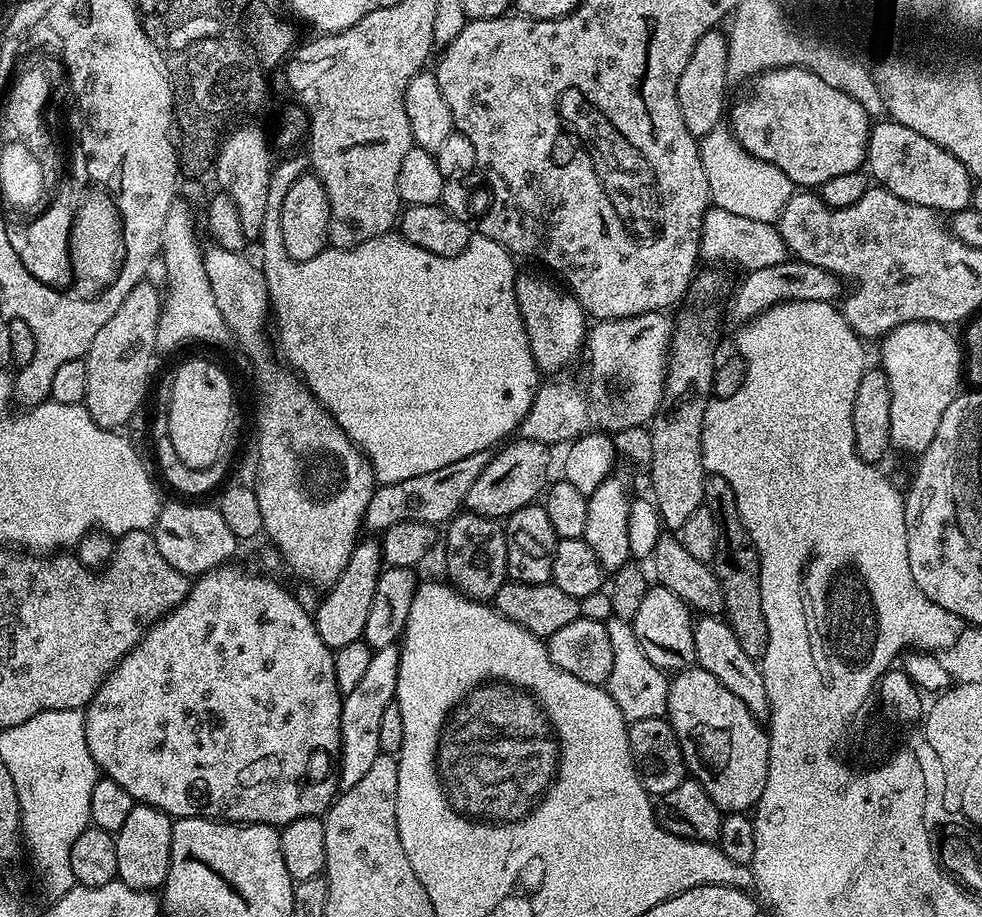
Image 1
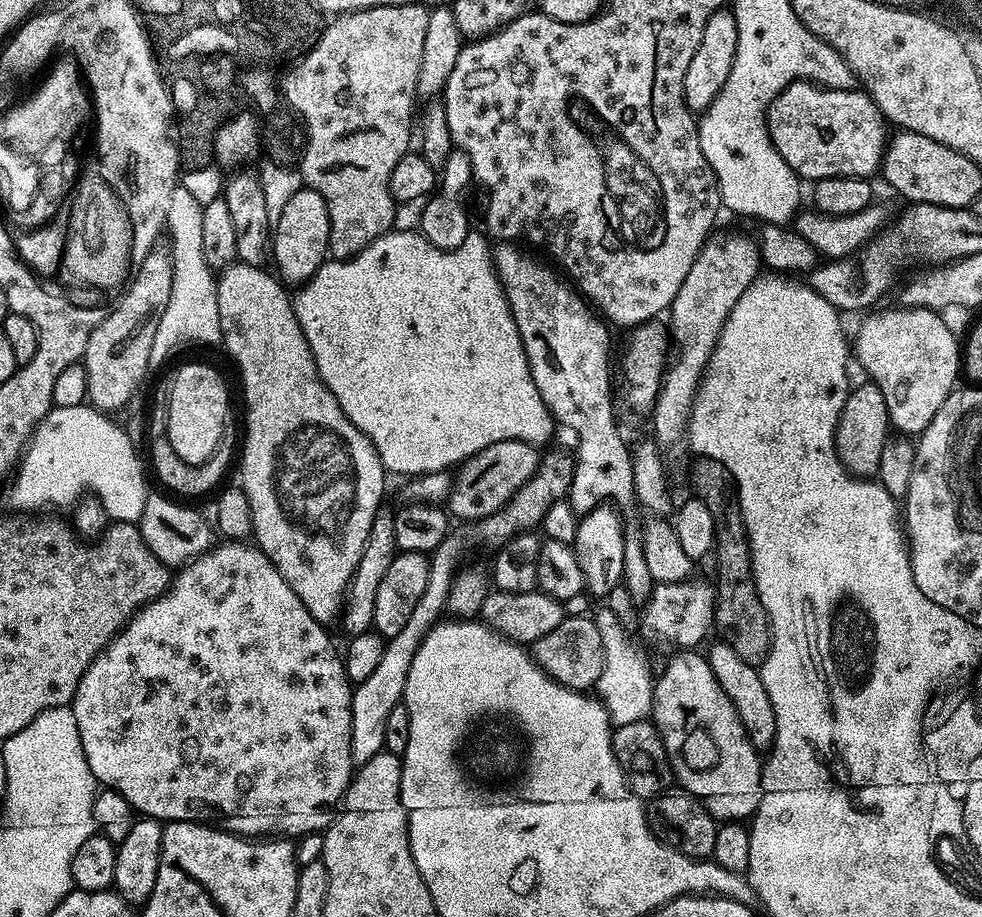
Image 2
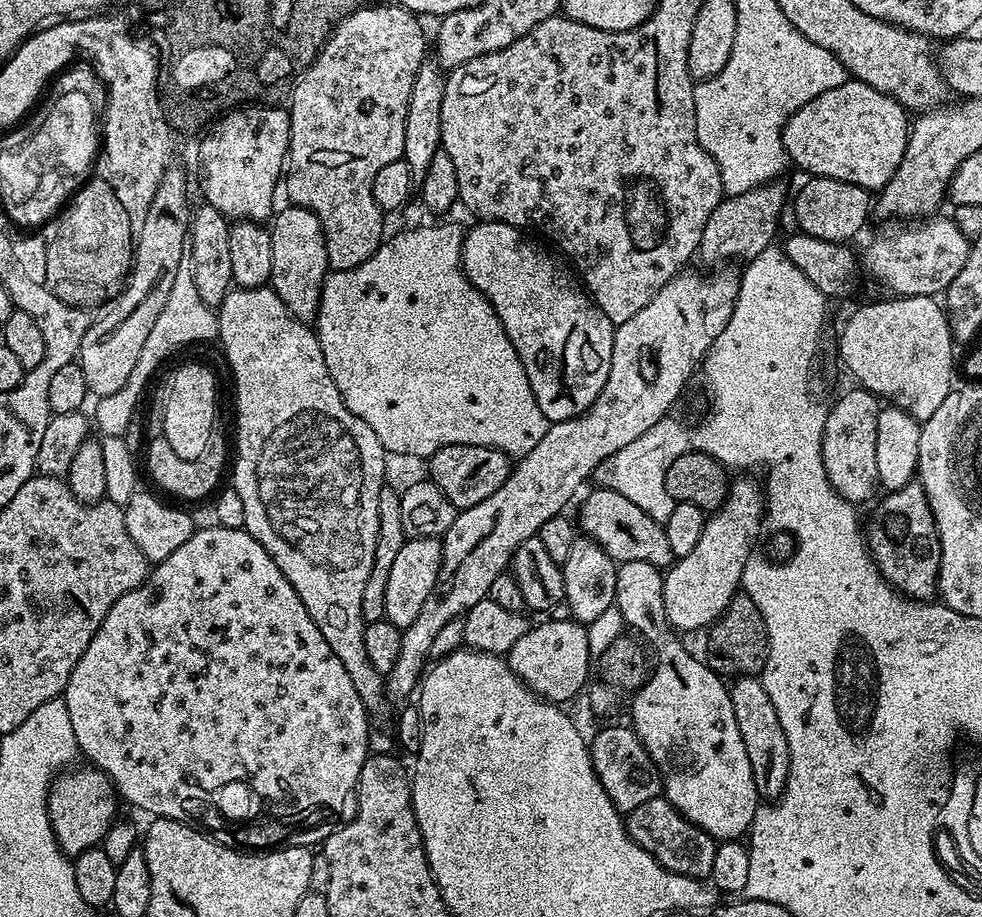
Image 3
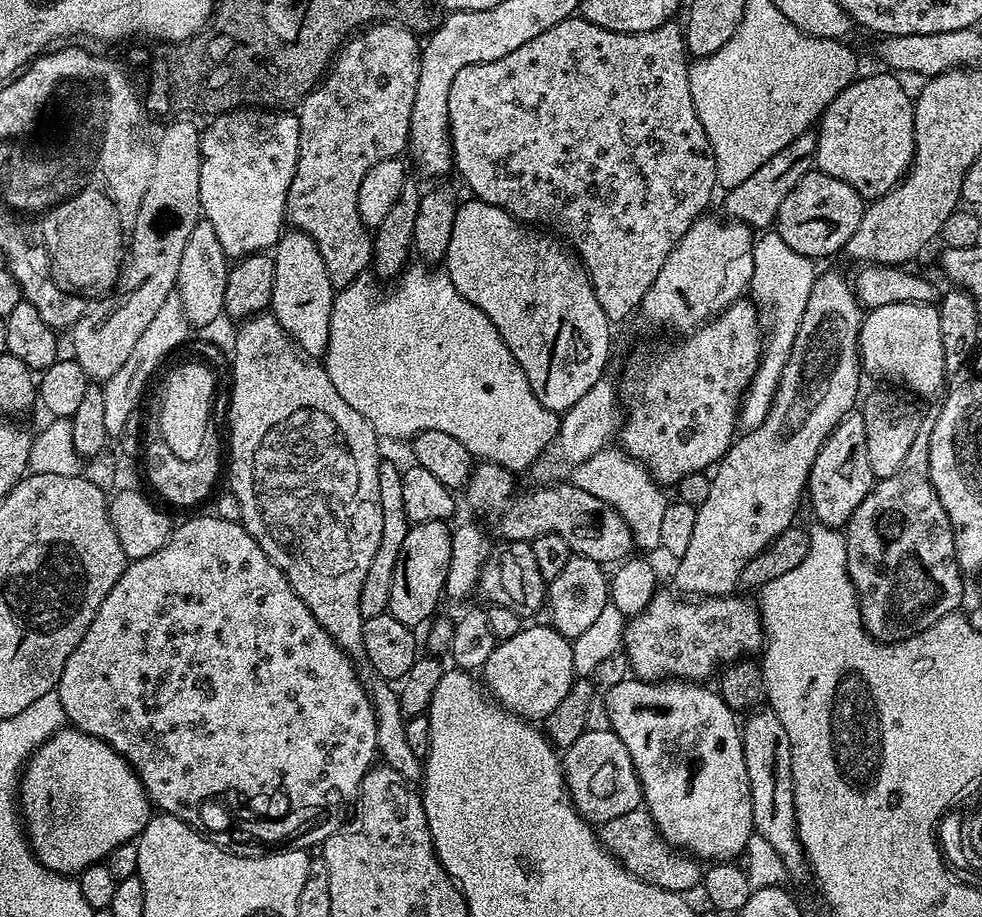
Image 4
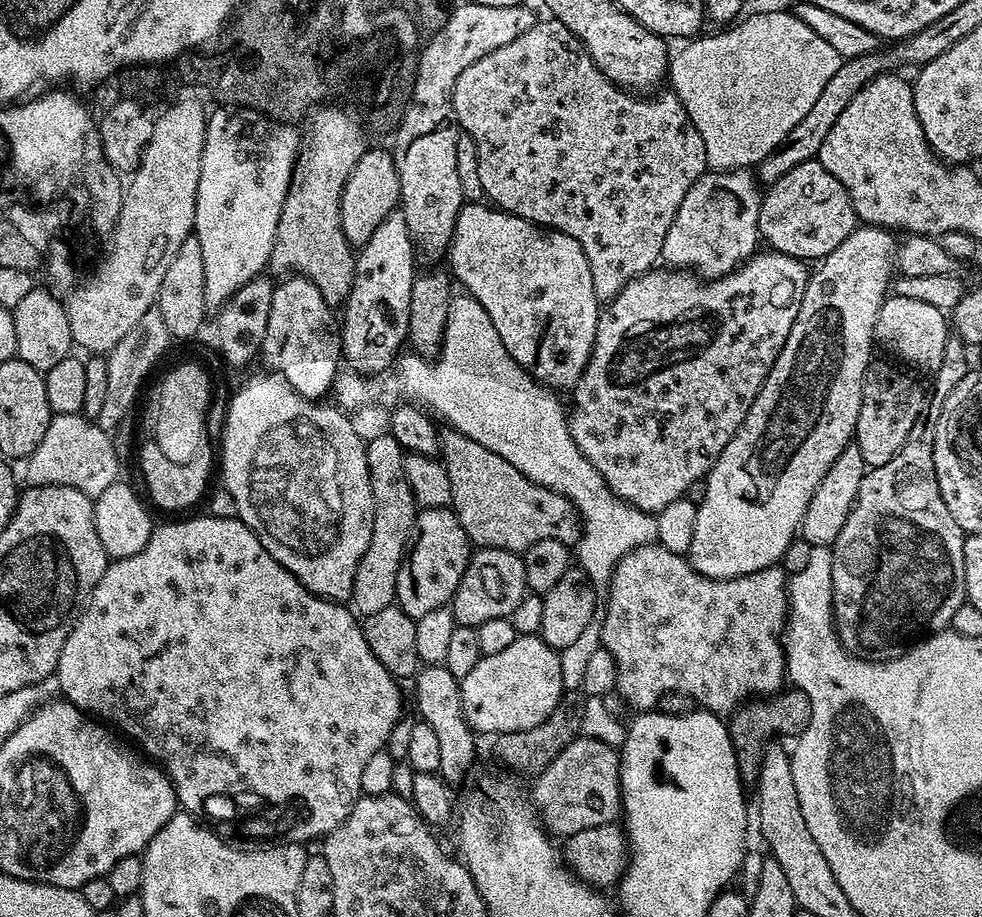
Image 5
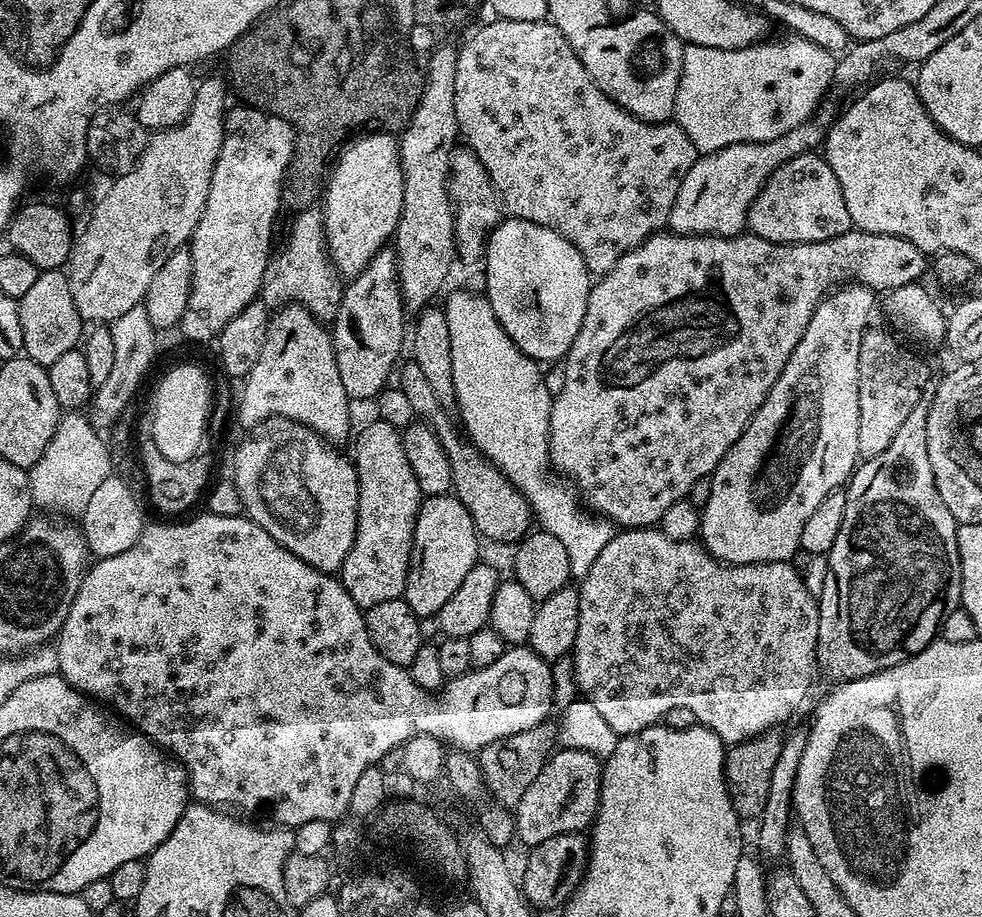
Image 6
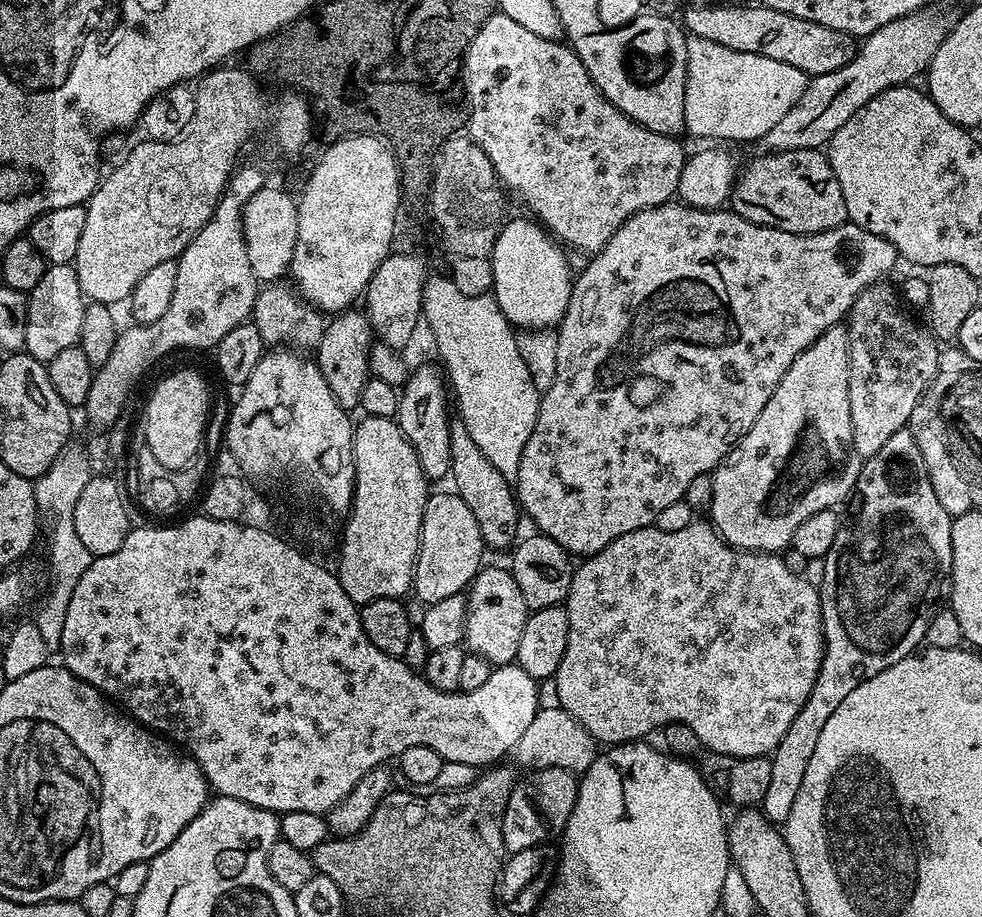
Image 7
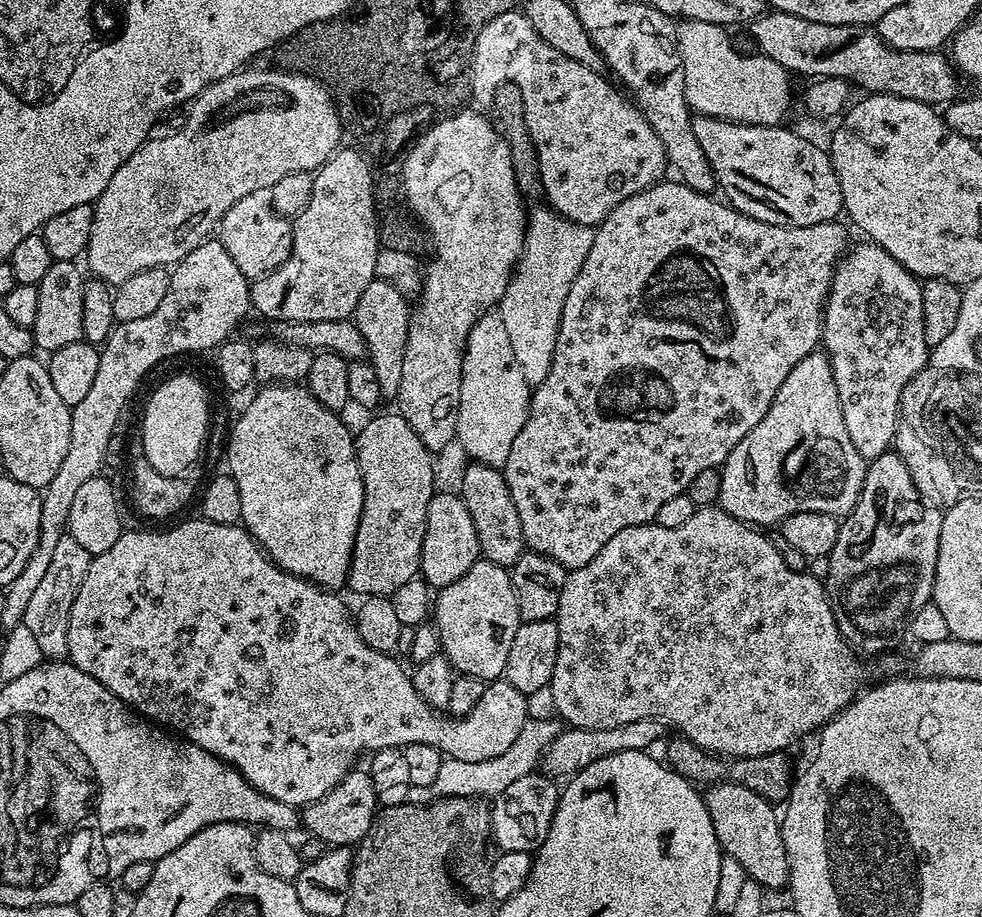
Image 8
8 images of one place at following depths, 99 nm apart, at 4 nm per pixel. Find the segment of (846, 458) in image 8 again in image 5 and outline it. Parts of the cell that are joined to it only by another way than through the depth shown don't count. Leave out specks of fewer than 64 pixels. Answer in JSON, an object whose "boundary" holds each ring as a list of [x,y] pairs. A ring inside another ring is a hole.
{"boundary":[[[864,224],[857,226],[848,235],[846,242],[842,242],[831,254],[815,265],[814,271],[808,278],[806,294],[802,294],[802,306],[798,306],[798,318],[794,318],[794,326],[790,326],[790,338],[786,338],[786,346],[782,346],[782,354],[778,354],[766,382],[758,390],[758,398],[754,402],[754,406],[750,406],[750,414],[746,414],[742,426],[738,426],[738,434],[734,434],[734,438],[730,438],[730,442],[726,442],[726,450],[722,450],[722,454],[714,462],[712,469],[708,471],[706,483],[703,485],[703,488],[705,487],[704,501],[701,499],[698,504],[698,522],[694,522],[694,538],[690,542],[690,550],[687,555],[694,570],[698,570],[698,574],[715,580],[729,580],[763,568],[771,568],[781,563],[780,559],[787,554],[792,539],[794,541],[797,539],[800,523],[806,514],[806,506],[810,506],[810,498],[814,498],[814,490],[818,490],[818,482],[822,482],[822,478],[826,478],[826,470],[830,470],[830,466],[834,466],[834,460],[838,458],[838,454],[842,454],[842,450],[846,450],[846,446],[853,443],[858,422],[858,410],[862,406],[864,371],[874,360],[872,344],[874,345],[876,340],[878,310],[884,305],[890,292],[897,247],[897,237],[889,229]]]}

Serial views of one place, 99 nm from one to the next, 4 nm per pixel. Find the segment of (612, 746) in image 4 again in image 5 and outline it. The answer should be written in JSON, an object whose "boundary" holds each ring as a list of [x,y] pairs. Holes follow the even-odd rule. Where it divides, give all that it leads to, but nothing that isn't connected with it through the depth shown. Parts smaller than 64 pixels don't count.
{"boundary":[[[583,734],[577,736],[550,766],[546,766],[539,776],[535,777],[536,784],[530,791],[530,803],[538,817],[539,823],[553,837],[567,838],[578,834],[578,830],[590,830],[590,826],[611,824],[621,815],[620,802],[620,754],[617,749],[606,746],[606,742],[595,740]]]}

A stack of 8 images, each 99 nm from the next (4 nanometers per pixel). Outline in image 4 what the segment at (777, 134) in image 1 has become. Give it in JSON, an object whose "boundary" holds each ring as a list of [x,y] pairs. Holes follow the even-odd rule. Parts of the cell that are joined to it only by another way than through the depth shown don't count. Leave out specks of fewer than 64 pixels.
{"boundary":[[[881,70],[873,76],[861,75],[852,81],[842,94],[828,103],[819,121],[816,132],[816,155],[814,164],[819,171],[846,182],[865,201],[885,196],[895,184],[900,183],[902,174],[912,165],[914,154],[914,107],[913,97],[900,85],[901,77],[888,70]]]}

